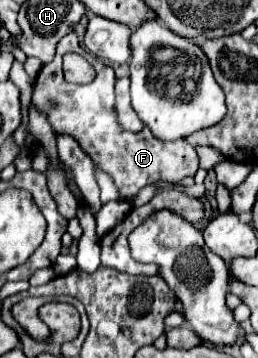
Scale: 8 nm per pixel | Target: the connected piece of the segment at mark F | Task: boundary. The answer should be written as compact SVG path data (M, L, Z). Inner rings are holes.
M75 33L65 35L57 43L55 59L41 67L33 85L33 105L47 117L55 135L71 135L79 143L83 153L91 157L93 165L113 179L113 183L119 189L119 199L131 201L145 185L159 179L177 183L187 175L195 175L199 167L197 153L189 143L181 139L165 143L157 139L149 129L143 129L141 133L131 133L117 123L115 71L109 65L103 65L93 53L87 53L79 45L79 39ZM69 51L83 55L95 67L97 71L95 81L91 81L89 85L71 85L63 79L61 57ZM51 101L57 105L49 105Z

